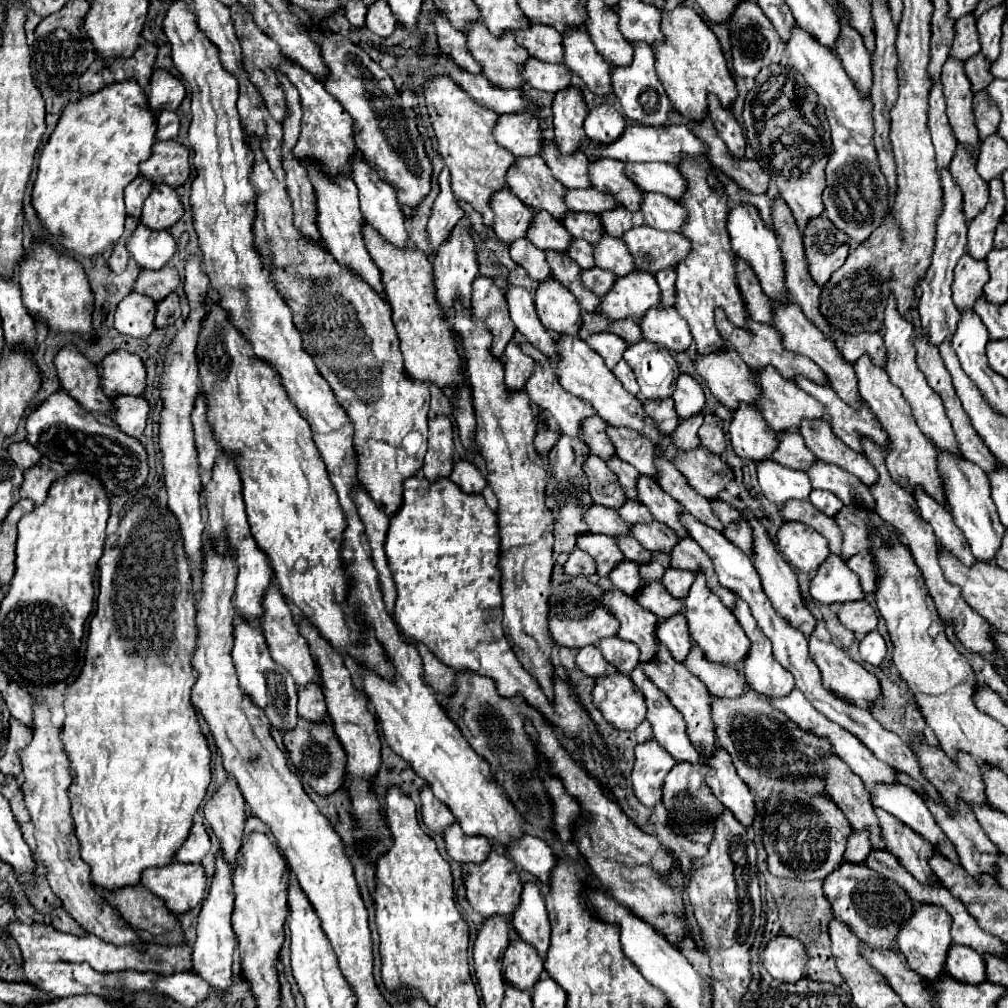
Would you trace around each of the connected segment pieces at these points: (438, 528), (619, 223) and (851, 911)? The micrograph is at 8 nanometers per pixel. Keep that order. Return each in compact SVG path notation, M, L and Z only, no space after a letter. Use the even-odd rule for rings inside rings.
M410 477L404 481L404 495L400 509L390 517L390 527L386 535L386 557L392 571L392 579L396 585L396 605L394 605L394 621L398 629L414 639L430 647L430 651L454 671L472 669L480 675L486 675L496 681L498 693L502 697L514 697L516 693L524 695L524 699L536 707L550 723L562 729L566 737L578 739L582 729L588 727L590 741L596 747L602 747L600 735L594 731L588 715L580 707L572 685L562 681L560 677L554 679L554 703L550 703L544 693L540 691L536 679L520 665L512 647L508 645L504 631L502 631L502 593L500 593L500 579L502 573L498 571L500 559L500 537L496 527L496 513L486 505L482 495L468 495L450 479L438 479L438 483L430 483L428 479Z
M618 205L614 207L614 211L606 211L606 215L598 215L602 219L602 227L614 235L614 237L622 237L622 233L634 225L642 225L644 223L644 215L640 211L626 211L626 207Z
M842 863L838 871L832 871L824 879L824 895L828 903L832 905L832 913L838 921L846 923L854 935L858 935L860 941L866 945L880 949L880 947L892 947L896 939L896 931L912 913L912 901L908 893L900 885L890 883L886 877L878 875L876 871L868 869L866 865L858 863Z

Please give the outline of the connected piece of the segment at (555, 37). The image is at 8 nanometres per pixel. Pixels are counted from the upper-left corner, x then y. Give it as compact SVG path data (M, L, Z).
M530 23L530 27L526 27L526 31L514 31L514 37L536 59L542 59L546 63L562 63L564 61L562 59L562 37L550 25Z

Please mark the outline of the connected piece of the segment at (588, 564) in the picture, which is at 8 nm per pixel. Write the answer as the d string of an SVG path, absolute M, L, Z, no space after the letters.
M574 549L568 557L568 561L564 563L564 573L570 577L590 577L596 573L596 563L590 555L586 555L580 549Z

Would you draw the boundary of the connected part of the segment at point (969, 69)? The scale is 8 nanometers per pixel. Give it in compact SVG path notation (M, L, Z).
M982 53L970 57L966 63L964 63L964 71L966 71L966 77L970 79L972 83L972 91L978 93L982 91L994 77L990 75L990 63L982 57Z

